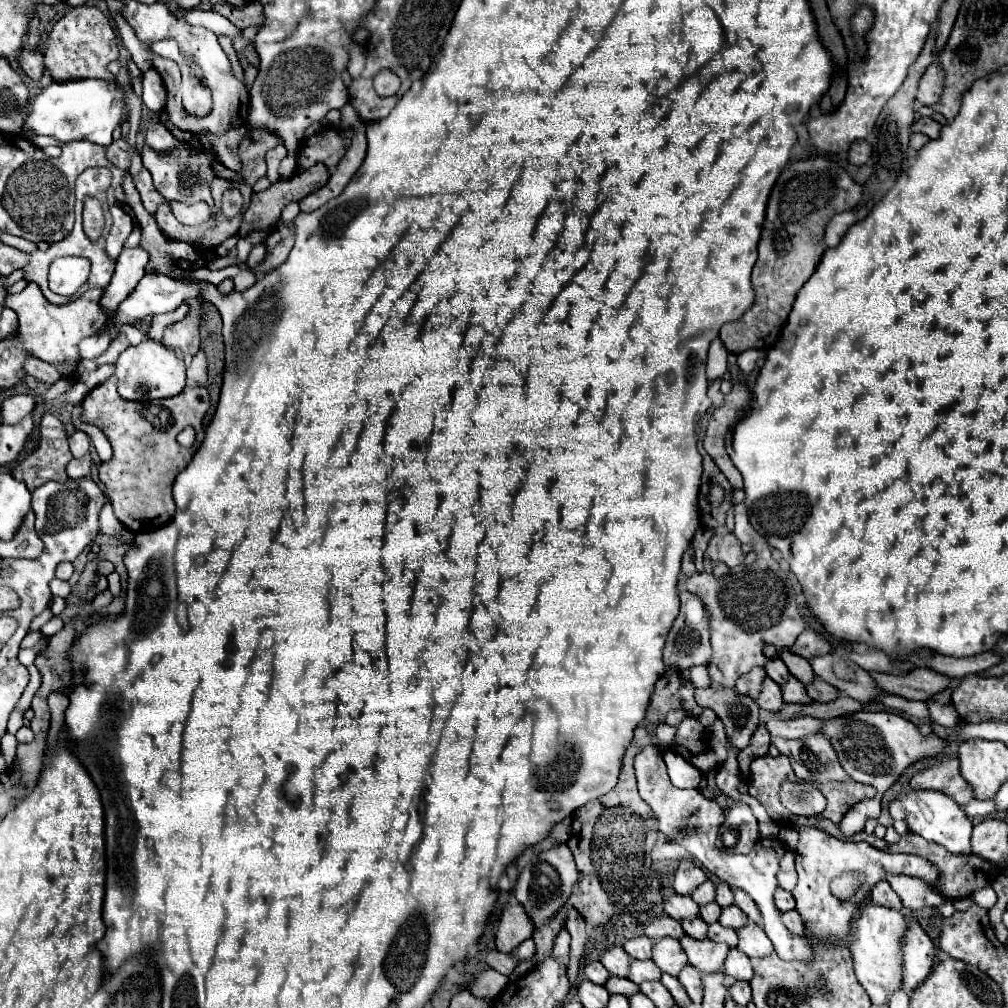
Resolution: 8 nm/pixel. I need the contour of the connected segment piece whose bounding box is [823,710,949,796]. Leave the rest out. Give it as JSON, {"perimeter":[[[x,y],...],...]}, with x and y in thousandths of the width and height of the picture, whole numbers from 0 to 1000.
{"perimeter":[[[860,704],[820,714],[816,720],[816,728],[826,738],[838,766],[848,776],[864,778],[872,790],[876,790],[876,786],[882,784],[906,756],[934,750],[938,738],[941,736],[928,728],[916,730],[912,722],[906,716],[898,714],[896,710],[884,706],[860,706]]]}

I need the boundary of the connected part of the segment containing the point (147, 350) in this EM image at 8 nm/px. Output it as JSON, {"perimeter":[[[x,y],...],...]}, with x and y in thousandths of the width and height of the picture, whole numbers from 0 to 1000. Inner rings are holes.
{"perimeter":[[[144,335],[138,343],[128,343],[116,357],[114,373],[118,377],[118,391],[124,397],[156,397],[176,393],[184,385],[184,361],[166,347],[160,339]]]}

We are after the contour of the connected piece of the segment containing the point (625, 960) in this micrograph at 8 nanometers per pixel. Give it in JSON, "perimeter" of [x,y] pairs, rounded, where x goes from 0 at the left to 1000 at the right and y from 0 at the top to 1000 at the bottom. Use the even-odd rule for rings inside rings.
{"perimeter":[[[614,938],[602,942],[602,944],[596,948],[596,956],[598,956],[608,968],[616,968],[616,970],[622,970],[622,958],[624,958],[624,954],[626,954],[626,948],[624,948],[618,940],[614,940]]]}

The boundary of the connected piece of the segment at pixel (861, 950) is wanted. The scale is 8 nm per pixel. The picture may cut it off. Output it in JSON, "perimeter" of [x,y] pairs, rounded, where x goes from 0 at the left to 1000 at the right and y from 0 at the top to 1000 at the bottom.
{"perimeter":[[[864,893],[856,895],[852,907],[846,913],[846,935],[842,938],[848,958],[848,968],[862,986],[866,996],[882,996],[882,988],[896,978],[896,927],[900,923],[900,911],[894,905],[866,899]]]}

